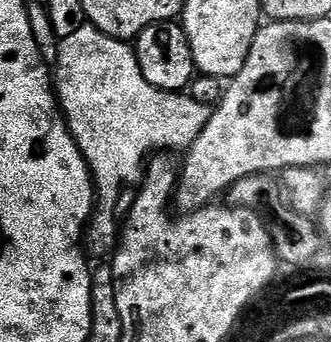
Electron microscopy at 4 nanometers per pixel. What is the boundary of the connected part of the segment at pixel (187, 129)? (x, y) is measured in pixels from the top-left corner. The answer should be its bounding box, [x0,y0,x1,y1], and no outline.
[55,29,213,261]

